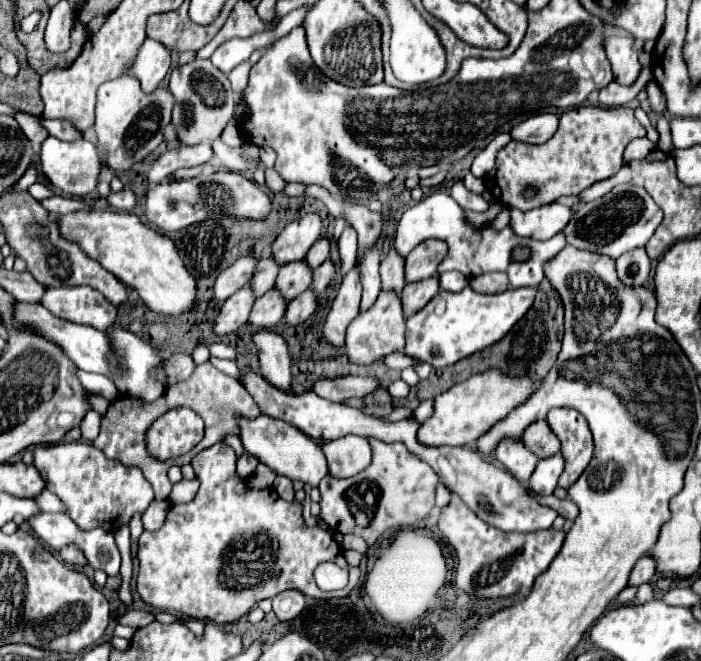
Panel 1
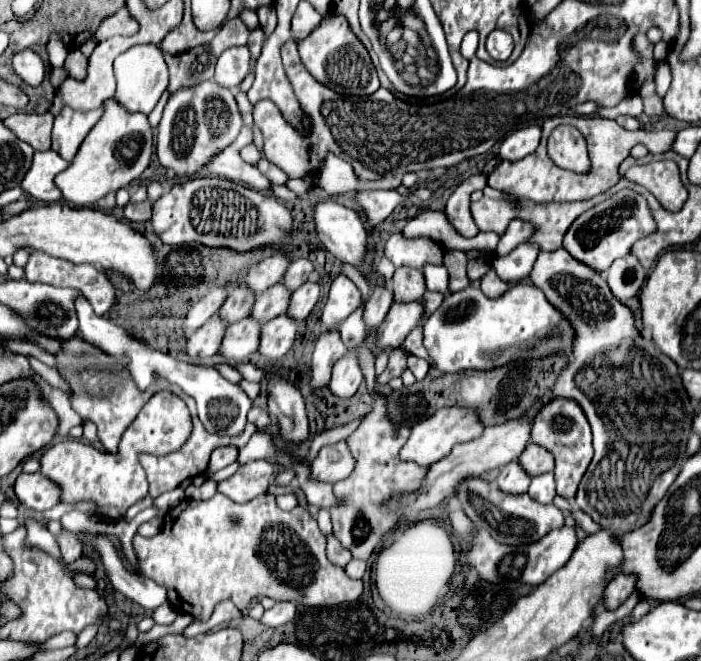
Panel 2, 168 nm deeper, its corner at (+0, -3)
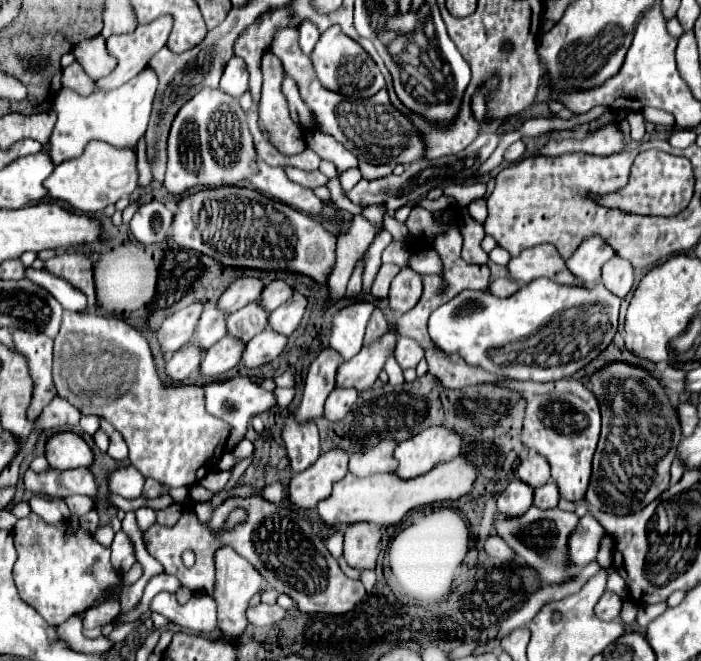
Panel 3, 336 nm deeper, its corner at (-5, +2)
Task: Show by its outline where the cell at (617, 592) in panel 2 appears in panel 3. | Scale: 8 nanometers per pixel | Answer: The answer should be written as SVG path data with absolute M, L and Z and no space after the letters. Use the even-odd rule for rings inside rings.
M604 592L602 598L598 600L598 604L594 606L594 612L600 620L604 622L610 622L610 620L616 620L618 614L620 614L620 608L622 608L622 600L620 596L612 594L612 592Z

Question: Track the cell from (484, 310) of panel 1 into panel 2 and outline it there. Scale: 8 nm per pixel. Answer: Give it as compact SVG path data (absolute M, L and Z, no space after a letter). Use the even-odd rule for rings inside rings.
M517 283L497 299L489 299L481 293L479 287L469 285L457 293L447 295L443 303L437 307L437 311L425 319L423 345L429 353L431 367L435 371L457 373L465 369L495 369L509 361L517 361L519 357L527 359L531 357L531 353L533 357L547 357L555 351L569 353L569 345L573 339L571 331L573 329L569 329L569 323L561 317L561 313L557 313L557 309L549 305L549 301L545 299L545 293L541 293L541 289L537 289L531 283Z

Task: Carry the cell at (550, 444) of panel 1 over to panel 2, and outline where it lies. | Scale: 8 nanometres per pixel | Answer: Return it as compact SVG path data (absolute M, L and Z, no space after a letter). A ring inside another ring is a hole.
M531 441L527 443L527 447L525 447L525 451L521 453L519 461L521 461L523 469L525 469L527 473L531 473L531 477L541 475L541 473L547 473L547 471L553 471L553 465L555 465L553 455L551 455L545 447L535 445L535 443L531 443Z

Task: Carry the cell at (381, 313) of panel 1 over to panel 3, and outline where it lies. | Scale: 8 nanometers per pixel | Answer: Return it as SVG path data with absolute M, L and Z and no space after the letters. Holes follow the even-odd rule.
M334 388L326 400L324 418L330 422L340 422L348 414L356 398L358 398L358 392L354 392L354 388Z

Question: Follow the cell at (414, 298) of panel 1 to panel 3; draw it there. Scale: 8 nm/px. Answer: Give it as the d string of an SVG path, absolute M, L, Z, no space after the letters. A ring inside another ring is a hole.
M390 328L388 336L382 336L378 344L370 344L370 348L362 348L352 360L340 364L336 372L336 388L356 388L358 392L370 388L388 358L392 354L392 346L396 344L396 330Z

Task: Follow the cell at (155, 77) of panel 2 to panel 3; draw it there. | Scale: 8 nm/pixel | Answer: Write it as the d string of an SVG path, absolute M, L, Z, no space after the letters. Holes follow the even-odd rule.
M144 68L138 76L134 76L132 80L114 90L98 90L90 96L80 96L72 90L60 90L58 104L54 102L52 108L58 116L58 126L54 126L50 136L52 142L50 158L54 166L58 166L64 160L80 156L90 140L102 140L116 148L136 150L140 138L146 132L156 88L158 78L154 76L154 72L150 72L150 68Z

